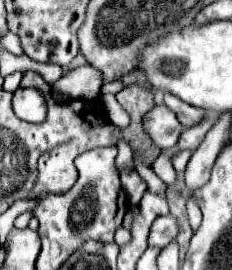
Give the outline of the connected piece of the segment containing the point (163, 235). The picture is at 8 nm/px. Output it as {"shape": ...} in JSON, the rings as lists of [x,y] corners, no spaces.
{"shape":[[[168,213],[164,217],[158,217],[152,223],[148,245],[150,247],[166,247],[170,241],[176,239],[178,233],[180,233],[180,221],[172,213]]]}

